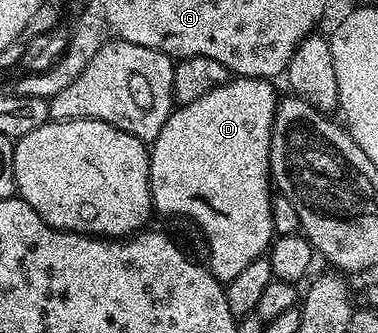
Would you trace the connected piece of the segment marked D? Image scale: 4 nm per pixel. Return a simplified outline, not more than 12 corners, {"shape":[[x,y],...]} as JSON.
{"shape":[[272,80],[177,105],[154,210],[190,217],[222,283],[275,240]]}

